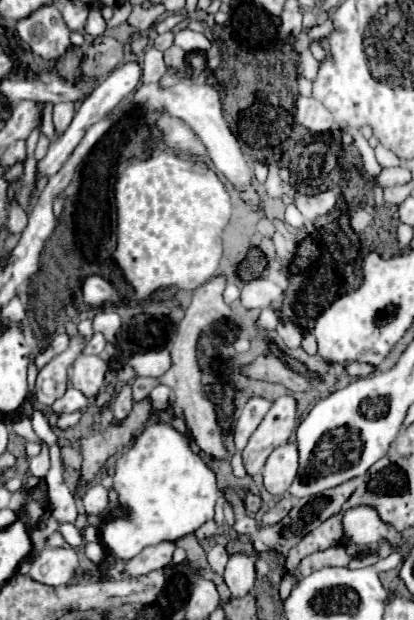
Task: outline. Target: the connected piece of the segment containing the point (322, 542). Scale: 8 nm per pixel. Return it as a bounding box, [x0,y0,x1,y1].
[280,514,346,600]

